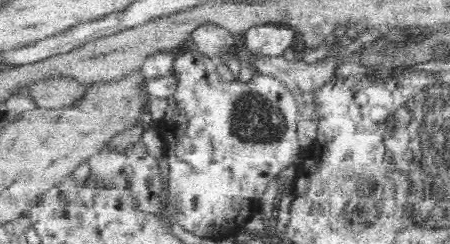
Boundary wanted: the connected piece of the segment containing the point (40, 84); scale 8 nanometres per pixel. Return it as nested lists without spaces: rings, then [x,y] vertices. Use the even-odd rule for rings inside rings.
[[[61,76],[37,81],[28,89],[29,96],[37,102],[38,107],[50,109],[71,106],[85,99],[88,86],[67,76]]]

